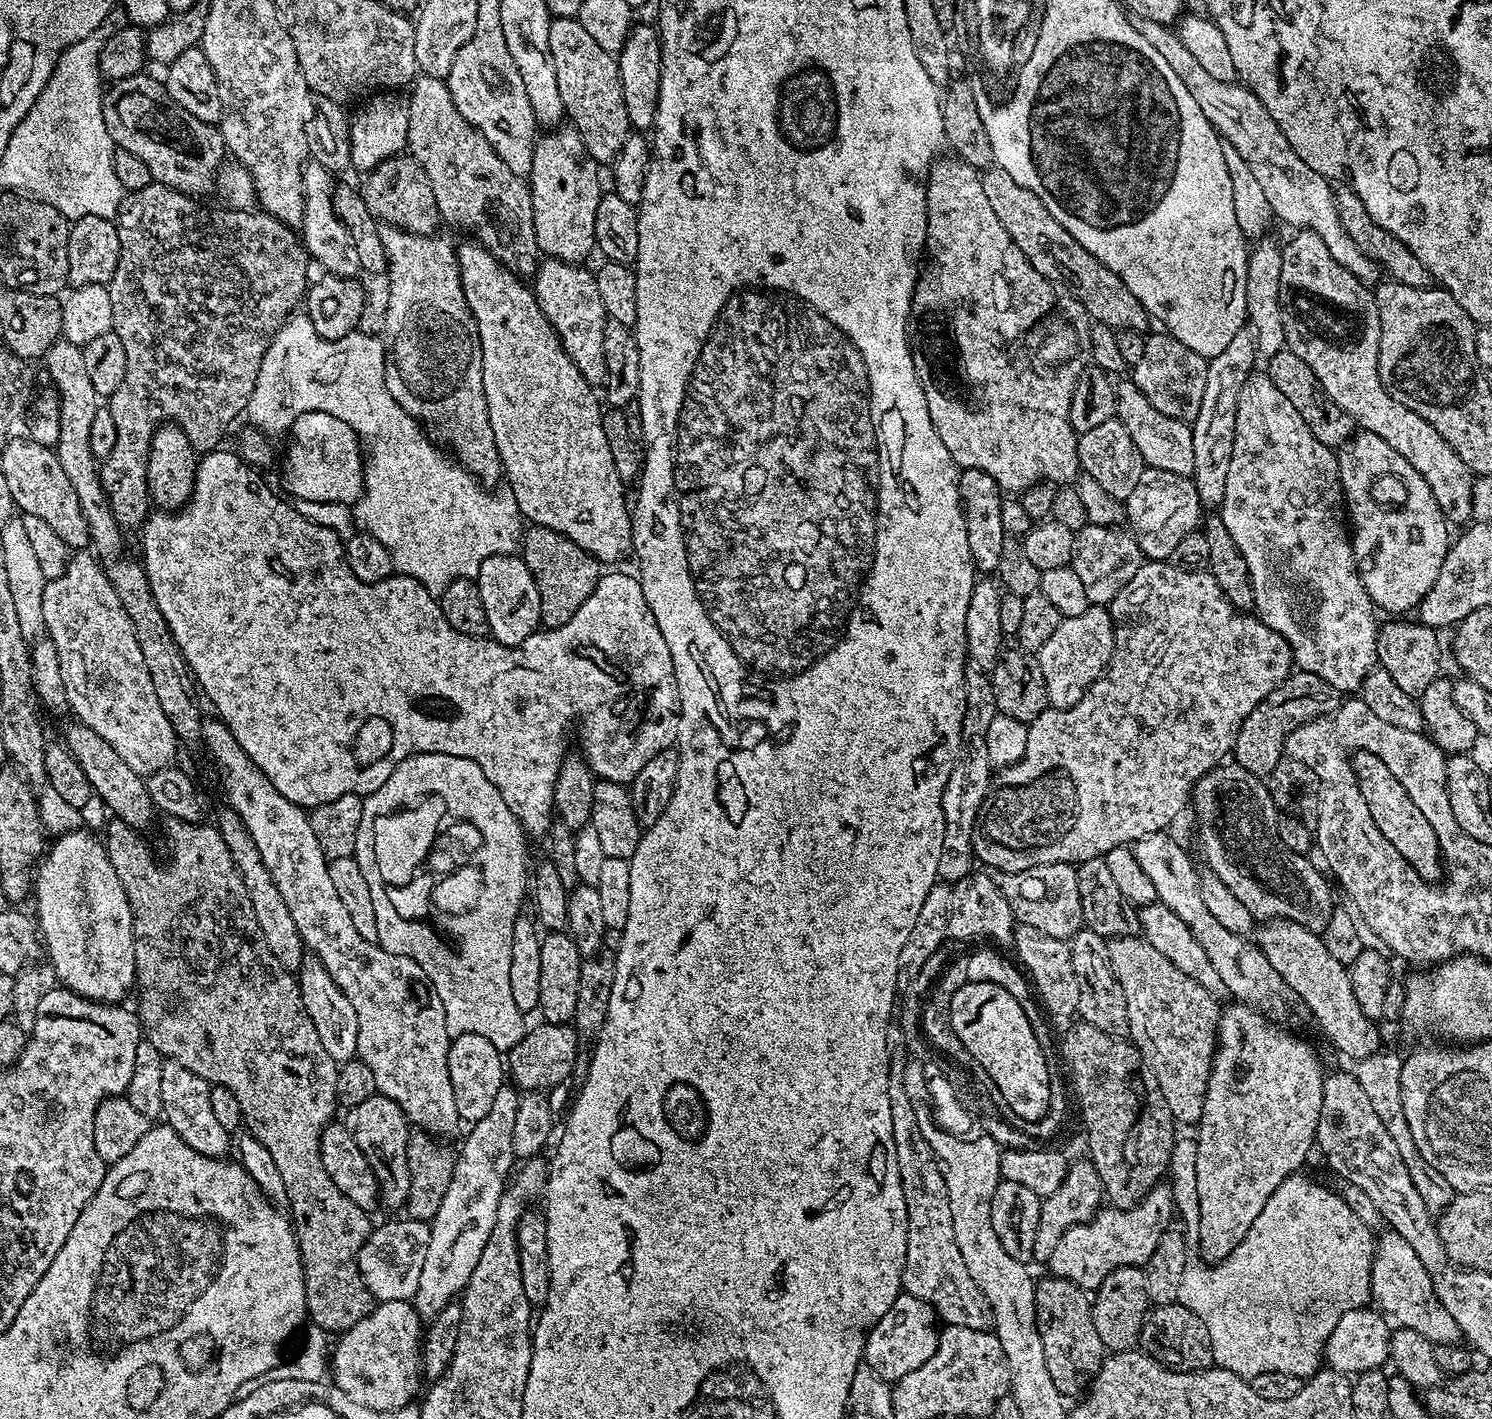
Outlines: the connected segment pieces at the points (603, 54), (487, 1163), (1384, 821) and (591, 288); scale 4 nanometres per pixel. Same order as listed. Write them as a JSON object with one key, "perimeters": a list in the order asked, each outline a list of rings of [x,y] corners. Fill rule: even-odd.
{"perimeters":[[[[575,17],[552,20],[550,52],[565,117],[582,138],[588,156],[601,166],[613,165],[632,130],[623,101],[617,57],[601,48]]],[[[504,1083],[494,1097],[490,1114],[469,1127],[472,1129],[469,1130],[464,1145],[460,1152],[458,1148],[455,1153],[456,1169],[452,1172],[450,1186],[446,1186],[446,1198],[442,1198],[442,1206],[438,1206],[438,1214],[434,1214],[430,1222],[430,1246],[426,1246],[426,1262],[418,1277],[414,1303],[421,1318],[433,1318],[447,1304],[453,1303],[470,1282],[470,1274],[474,1266],[478,1266],[478,1258],[482,1258],[486,1238],[490,1238],[494,1230],[498,1202],[504,1195],[506,1177],[514,1168],[512,1131],[520,1097],[521,1093],[511,1083]]],[[[1357,751],[1351,758],[1353,772],[1357,776],[1358,790],[1362,798],[1365,799],[1366,809],[1370,810],[1373,822],[1378,830],[1382,832],[1382,837],[1394,846],[1397,856],[1402,852],[1439,852],[1438,835],[1435,834],[1433,826],[1426,820],[1426,817],[1415,806],[1410,795],[1406,794],[1405,787],[1398,782],[1398,778],[1393,775],[1393,771],[1382,762],[1382,758],[1376,757],[1372,753]]],[[[545,259],[536,269],[534,291],[542,314],[546,314],[550,326],[558,334],[570,362],[578,366],[578,374],[582,374],[588,384],[599,386],[608,378],[606,350],[602,347],[602,338],[609,317],[606,307],[602,306],[595,275],[591,271],[588,273],[586,269],[587,267],[579,264]]]]}

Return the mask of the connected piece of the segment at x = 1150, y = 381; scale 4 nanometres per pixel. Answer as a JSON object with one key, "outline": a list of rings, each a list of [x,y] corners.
{"outline":[[[1153,331],[1145,339],[1146,351],[1137,364],[1131,365],[1130,379],[1138,386],[1138,390],[1142,390],[1142,394],[1146,394],[1146,402],[1150,402],[1158,414],[1166,414],[1166,418],[1178,418],[1185,422],[1194,421],[1198,418],[1198,410],[1202,410],[1208,360],[1202,354],[1194,354],[1190,346],[1182,346],[1182,342],[1178,342],[1178,338],[1167,331],[1159,331]]]}

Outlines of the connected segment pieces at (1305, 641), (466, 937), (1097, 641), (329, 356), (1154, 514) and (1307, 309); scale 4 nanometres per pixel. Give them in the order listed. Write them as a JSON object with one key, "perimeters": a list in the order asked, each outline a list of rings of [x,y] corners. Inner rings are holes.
{"perimeters":[[[[1253,374],[1242,386],[1242,394],[1238,394],[1238,410],[1236,411],[1236,437],[1234,438],[1234,454],[1230,458],[1230,474],[1226,474],[1226,498],[1220,503],[1218,514],[1230,530],[1230,538],[1238,542],[1238,550],[1242,558],[1246,558],[1246,566],[1250,570],[1252,579],[1252,593],[1254,594],[1254,612],[1260,621],[1270,630],[1282,634],[1286,642],[1292,648],[1292,658],[1295,667],[1301,672],[1318,674],[1330,686],[1334,686],[1341,694],[1356,694],[1364,687],[1373,668],[1377,667],[1376,659],[1376,634],[1378,631],[1377,609],[1372,603],[1370,594],[1363,586],[1359,570],[1356,568],[1355,554],[1352,552],[1352,541],[1350,539],[1350,528],[1346,523],[1346,503],[1344,488],[1340,480],[1340,468],[1337,453],[1328,448],[1314,434],[1310,434],[1310,426],[1302,422],[1302,414],[1294,410],[1290,398],[1270,382],[1267,374]]],[[[418,752],[413,755],[406,757],[405,760],[402,761],[401,764],[394,770],[394,774],[390,774],[390,778],[386,778],[386,782],[382,782],[382,786],[378,786],[378,791],[380,792],[380,800],[372,800],[370,799],[370,804],[374,804],[374,806],[367,806],[368,808],[380,808],[380,810],[362,810],[362,812],[384,812],[384,810],[388,810],[388,808],[394,808],[394,806],[398,806],[398,804],[402,804],[402,802],[410,802],[412,798],[416,798],[416,796],[410,796],[410,792],[406,790],[406,788],[412,788],[412,790],[416,790],[416,794],[422,794],[422,792],[426,792],[426,790],[440,790],[440,794],[442,794],[442,810],[440,810],[440,804],[438,804],[438,816],[434,818],[434,822],[424,822],[424,824],[418,824],[416,828],[418,828],[418,862],[414,864],[414,868],[408,872],[408,878],[404,880],[404,882],[380,882],[380,876],[378,876],[378,866],[376,866],[376,860],[374,860],[374,850],[372,850],[372,830],[370,830],[370,824],[372,824],[372,820],[370,820],[370,814],[368,816],[362,816],[362,826],[358,826],[358,842],[356,843],[356,851],[354,853],[356,857],[356,861],[358,862],[358,866],[362,870],[362,875],[366,877],[366,883],[370,886],[370,898],[374,902],[374,918],[378,922],[378,943],[381,948],[385,948],[390,954],[394,954],[395,956],[405,956],[406,958],[414,958],[414,962],[418,962],[418,966],[422,966],[422,970],[424,971],[424,975],[428,977],[428,983],[431,984],[432,990],[438,994],[438,998],[442,1002],[442,1006],[444,1007],[444,1013],[446,1014],[446,1022],[448,1023],[448,1031],[452,1034],[459,1034],[462,1032],[469,1032],[470,1034],[482,1034],[482,1038],[490,1038],[490,1042],[494,1042],[494,1046],[501,1054],[507,1053],[508,1049],[513,1048],[513,1046],[520,1041],[526,1031],[526,1023],[524,1024],[524,1016],[520,1013],[520,1008],[516,1005],[516,996],[512,993],[512,955],[514,955],[514,949],[512,947],[512,939],[514,938],[514,926],[516,925],[516,920],[522,914],[522,909],[520,908],[524,904],[524,894],[526,898],[526,893],[530,888],[530,868],[528,864],[528,856],[524,853],[524,840],[526,841],[526,833],[523,828],[520,827],[518,821],[514,818],[514,814],[510,814],[510,806],[506,806],[506,802],[502,802],[502,794],[498,794],[498,790],[496,787],[490,782],[490,778],[486,778],[486,774],[482,774],[482,766],[478,766],[478,762],[474,762],[470,758],[458,758],[454,754],[434,754],[433,752]],[[454,948],[458,948],[458,954],[454,956],[454,954],[450,954]]],[[[1089,606],[1082,614],[1063,617],[1058,630],[1046,638],[1038,653],[1042,678],[1046,678],[1049,705],[1058,709],[1073,708],[1084,699],[1088,687],[1108,671],[1115,651],[1116,629],[1107,607]]],[[[307,314],[293,315],[268,345],[254,394],[250,394],[246,416],[261,432],[269,434],[287,433],[294,418],[307,412],[334,414],[353,428],[361,441],[366,442],[364,491],[354,505],[355,527],[378,538],[399,575],[414,578],[422,582],[426,590],[439,594],[450,586],[450,582],[476,577],[486,558],[515,553],[522,540],[522,517],[515,500],[507,495],[495,496],[492,493],[495,491],[481,484],[461,464],[455,463],[443,447],[433,443],[419,420],[390,398],[384,377],[386,344],[376,336],[367,336],[364,330],[357,330],[337,340],[324,340],[318,330],[314,330]]],[[[1145,467],[1142,478],[1138,478],[1138,486],[1134,486],[1134,494],[1130,494],[1126,501],[1127,523],[1132,523],[1130,528],[1136,537],[1140,551],[1152,562],[1171,561],[1175,547],[1201,527],[1200,512],[1202,513],[1202,505],[1195,483],[1189,477],[1170,474],[1170,470],[1158,470],[1157,468]]],[[[1300,230],[1294,236],[1282,248],[1280,279],[1287,351],[1302,358],[1314,370],[1316,381],[1329,401],[1350,414],[1357,429],[1382,438],[1414,466],[1430,486],[1449,525],[1467,525],[1474,516],[1473,472],[1426,418],[1402,406],[1382,386],[1378,372],[1380,319],[1375,291],[1339,265],[1318,234]]]]}

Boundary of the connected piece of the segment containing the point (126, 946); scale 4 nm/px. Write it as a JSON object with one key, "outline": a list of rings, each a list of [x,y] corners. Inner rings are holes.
{"outline":[[[80,831],[66,832],[59,837],[52,853],[48,852],[35,869],[34,916],[38,921],[38,935],[46,956],[48,952],[48,964],[55,979],[63,987],[87,1000],[101,1004],[120,1004],[123,996],[133,991],[136,983],[130,902],[126,902],[126,890],[122,890],[122,882],[118,882],[118,874],[114,866],[110,866],[110,858],[103,843],[99,839],[95,840],[90,833]]]}

